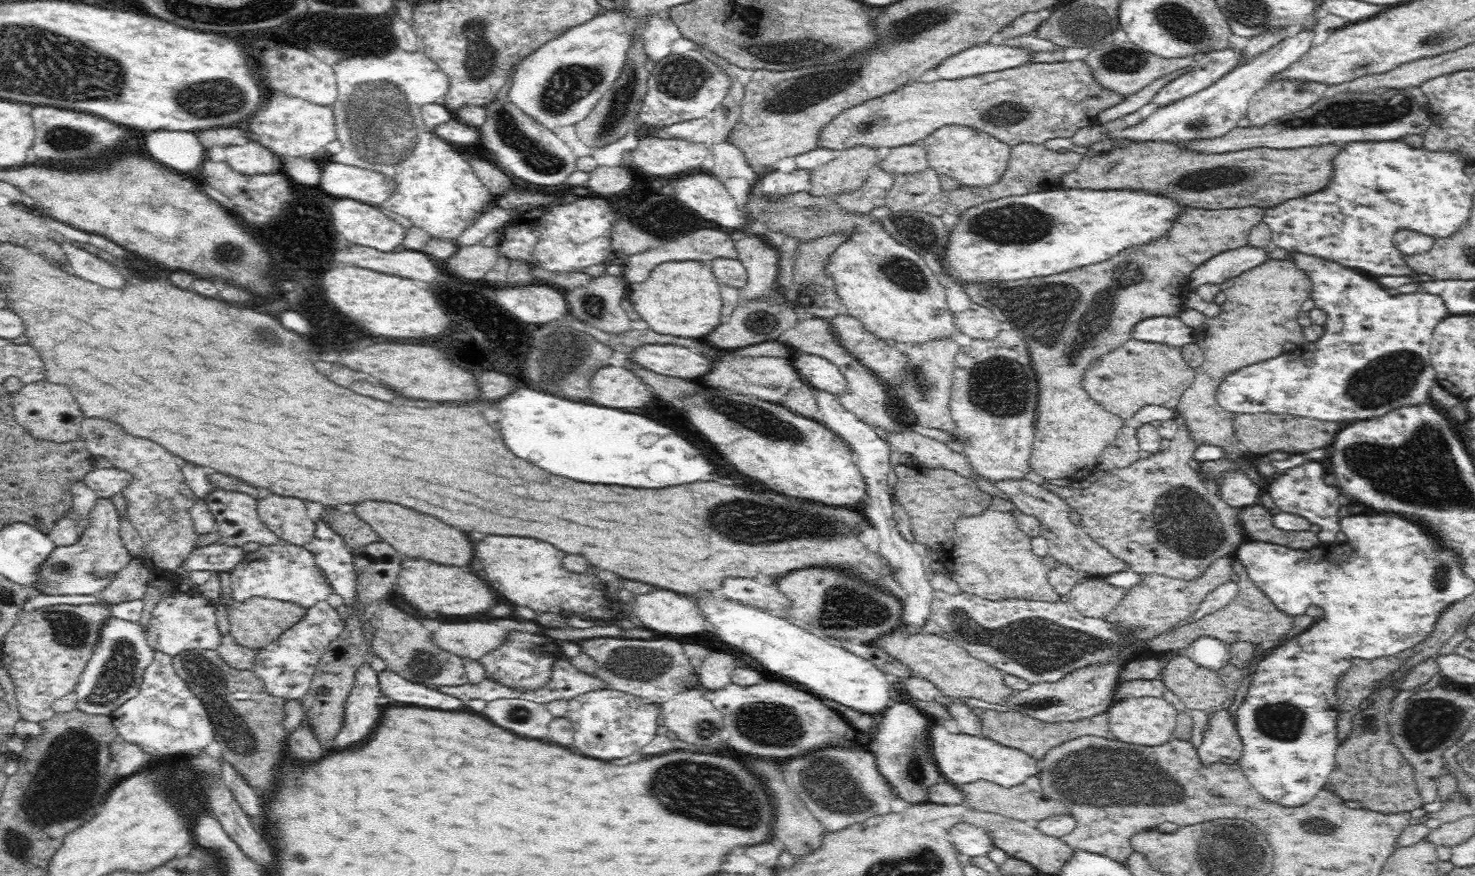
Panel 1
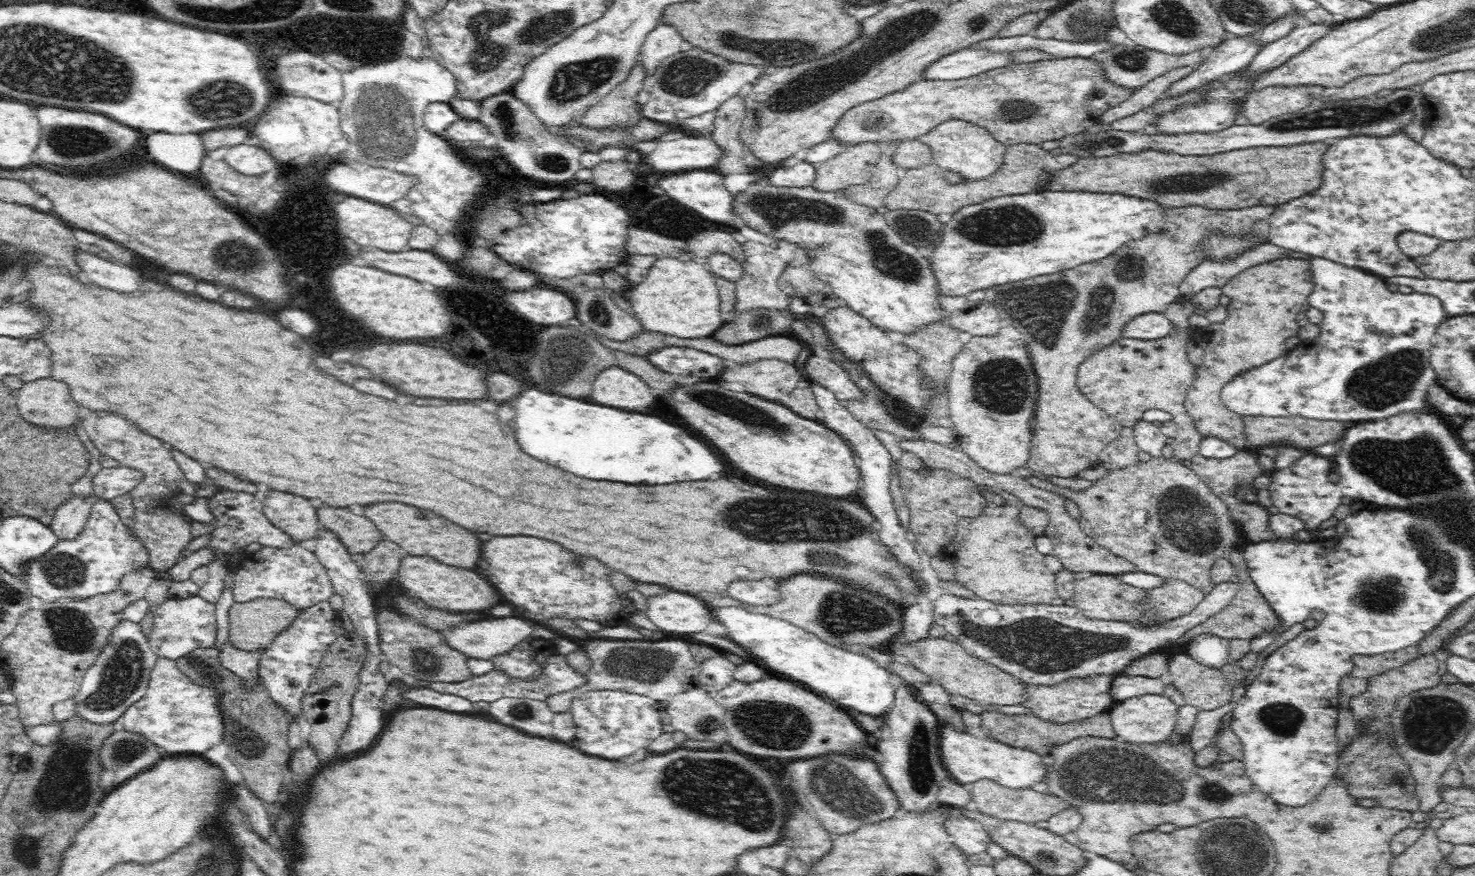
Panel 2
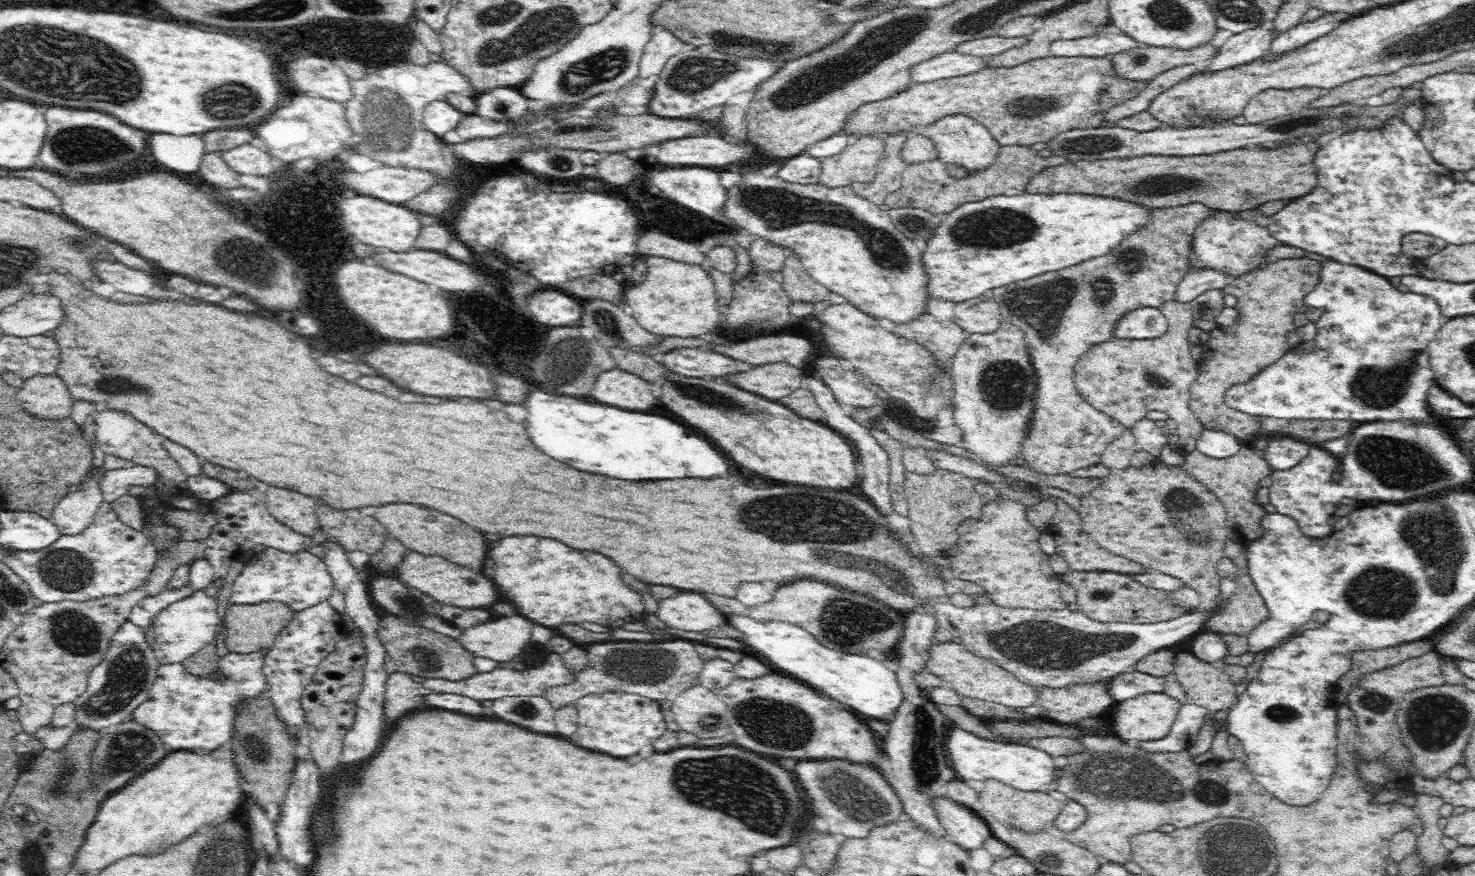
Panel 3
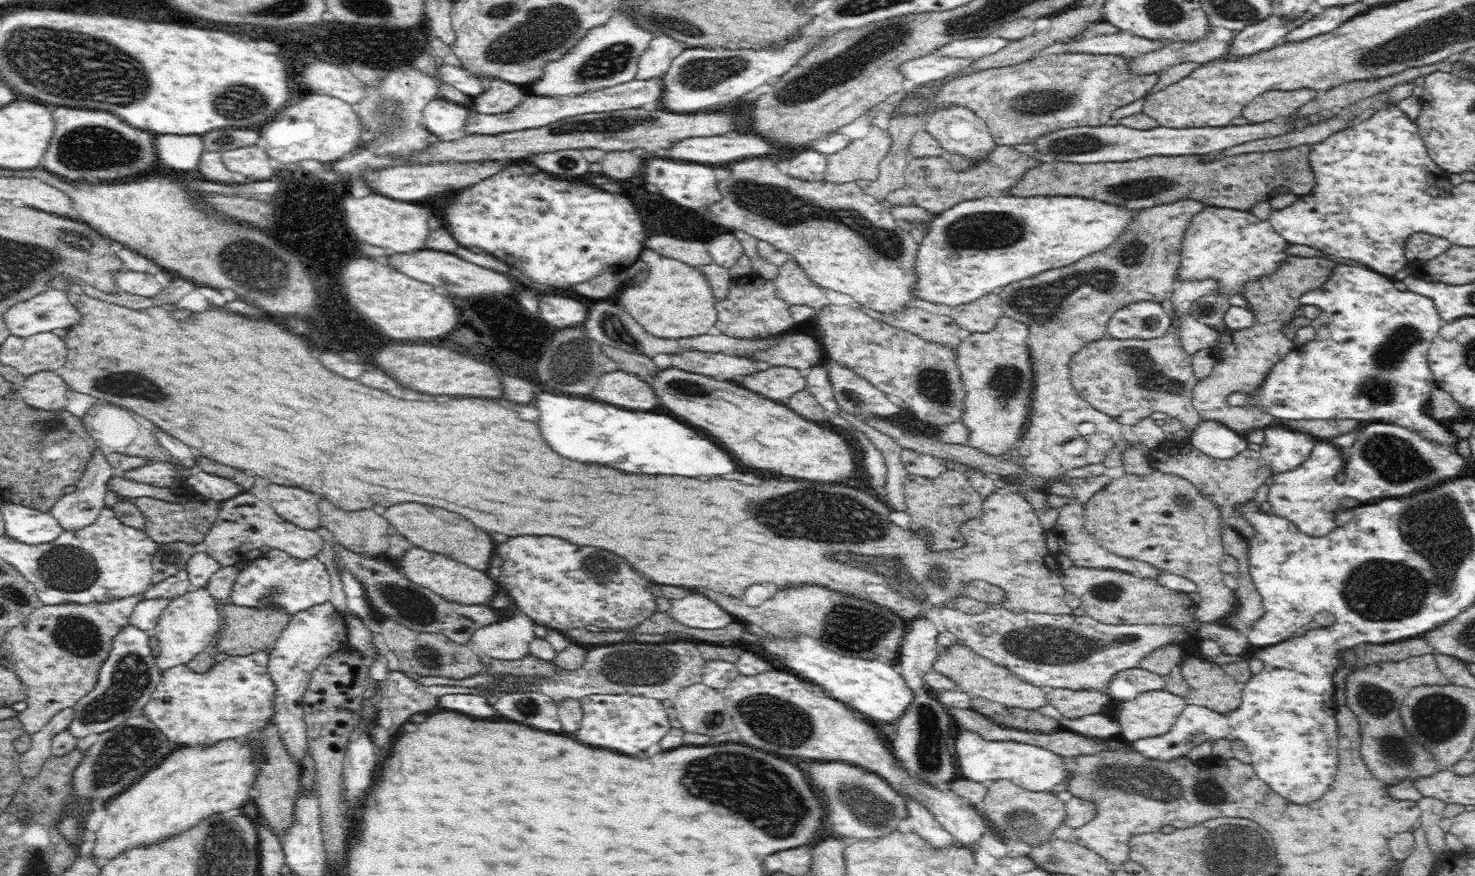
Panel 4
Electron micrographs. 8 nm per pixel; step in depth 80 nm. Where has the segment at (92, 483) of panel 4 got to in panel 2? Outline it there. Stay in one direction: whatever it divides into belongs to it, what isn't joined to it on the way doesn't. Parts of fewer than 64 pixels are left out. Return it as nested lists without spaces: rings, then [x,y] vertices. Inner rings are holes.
[[[73,495],[70,502],[58,506],[50,526],[58,541],[74,540],[78,536],[86,524],[89,510],[96,499],[98,499],[97,496],[92,496],[88,500],[83,500]]]

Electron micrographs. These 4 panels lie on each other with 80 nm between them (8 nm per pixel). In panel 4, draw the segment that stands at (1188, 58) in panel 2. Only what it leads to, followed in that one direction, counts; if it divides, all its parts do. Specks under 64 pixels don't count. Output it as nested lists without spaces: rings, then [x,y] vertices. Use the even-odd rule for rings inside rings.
[[[1211,31],[1198,42],[1166,42],[1156,50],[1126,57],[1127,70],[1136,76],[1150,76],[1182,62],[1210,63],[1227,53],[1232,38],[1233,35],[1230,40],[1220,42]]]

